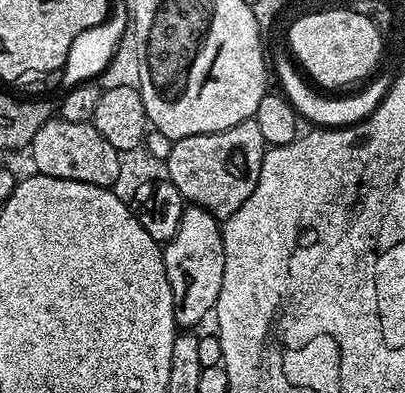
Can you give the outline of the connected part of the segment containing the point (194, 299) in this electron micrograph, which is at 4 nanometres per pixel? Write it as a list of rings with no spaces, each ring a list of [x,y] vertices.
[[[185,205],[184,215],[178,224],[178,232],[163,247],[166,264],[166,280],[170,280],[170,292],[174,296],[174,316],[177,327],[196,328],[204,317],[211,315],[216,309],[218,292],[222,292],[222,272],[226,268],[224,255],[224,231],[221,219],[215,218],[200,206]]]

